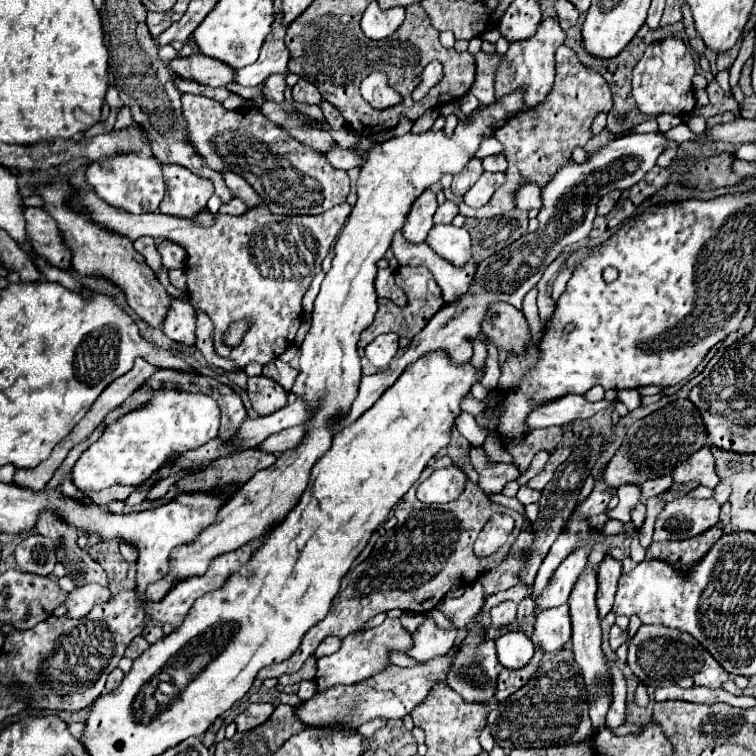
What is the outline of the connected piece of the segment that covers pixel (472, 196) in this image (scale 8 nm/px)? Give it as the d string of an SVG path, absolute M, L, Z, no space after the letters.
M483 174L475 186L463 196L465 204L471 208L481 208L489 202L493 192L505 182L505 174Z

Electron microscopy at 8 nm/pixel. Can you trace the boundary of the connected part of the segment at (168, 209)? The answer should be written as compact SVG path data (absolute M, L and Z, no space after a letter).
M177 164L163 166L165 196L159 206L159 212L177 218L191 218L199 214L207 200L213 196L211 180L191 174L187 168Z

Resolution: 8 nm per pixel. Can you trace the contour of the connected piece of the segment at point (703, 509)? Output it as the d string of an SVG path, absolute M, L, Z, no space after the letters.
M677 498L669 502L655 518L653 542L663 540L687 540L703 534L719 520L717 500L699 498Z

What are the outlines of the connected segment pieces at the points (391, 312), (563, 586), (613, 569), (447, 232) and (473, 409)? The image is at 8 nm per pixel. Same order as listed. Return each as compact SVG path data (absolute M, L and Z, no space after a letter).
M399 266L395 270L395 282L399 284L399 288L405 290L407 298L409 298L409 304L405 308L399 308L395 306L391 300L379 300L379 312L375 314L375 320L369 328L365 328L361 332L361 340L359 340L359 348L363 350L371 340L375 340L375 336L379 334L387 334L387 332L395 332L399 336L405 336L405 338L413 338L417 336L427 320L431 320L431 316L435 316L435 312L439 312L439 308L443 308L445 300L441 296L441 288L437 286L435 278L431 276L431 272L423 266L415 266L415 268L405 268L405 266Z
M591 544L587 548L579 548L573 554L569 554L559 568L553 572L547 588L543 590L543 596L539 596L539 600L535 600L535 608L533 614L537 616L539 612L547 610L547 608L555 608L567 602L571 588L575 586L575 580L579 576L579 572L585 568L587 564L587 556L589 556Z
M607 556L599 564L599 590L597 590L597 610L599 618L605 618L611 612L611 604L617 592L617 580L621 576L621 562Z
M437 224L429 230L425 242L451 264L463 266L471 258L471 240L465 228L455 228L453 224Z
M468 395L462 400L460 408L462 411L477 416L479 413L486 409L486 406L483 401L476 400L471 395Z

